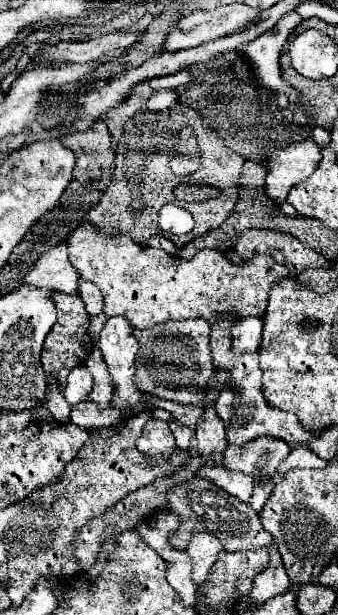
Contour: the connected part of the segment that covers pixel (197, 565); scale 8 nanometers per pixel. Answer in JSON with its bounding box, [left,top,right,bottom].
[185,532,223,588]

